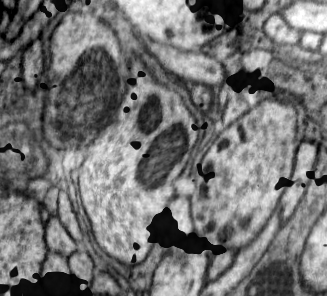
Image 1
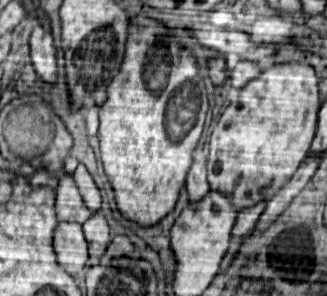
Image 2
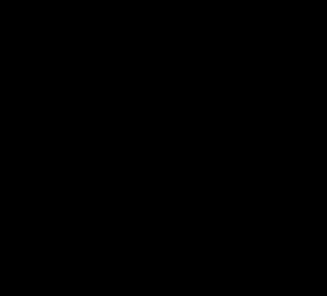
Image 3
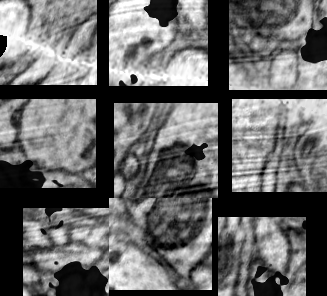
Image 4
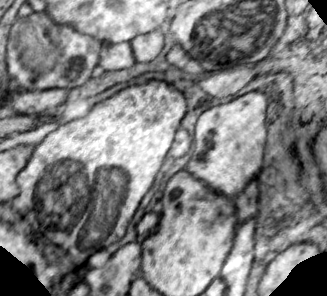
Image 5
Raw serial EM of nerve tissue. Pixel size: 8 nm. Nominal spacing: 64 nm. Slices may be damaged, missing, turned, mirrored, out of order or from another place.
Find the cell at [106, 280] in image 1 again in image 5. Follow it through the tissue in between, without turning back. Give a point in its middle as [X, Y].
[178, 56]

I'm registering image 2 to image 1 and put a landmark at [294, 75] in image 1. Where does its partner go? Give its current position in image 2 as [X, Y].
[307, 42]

